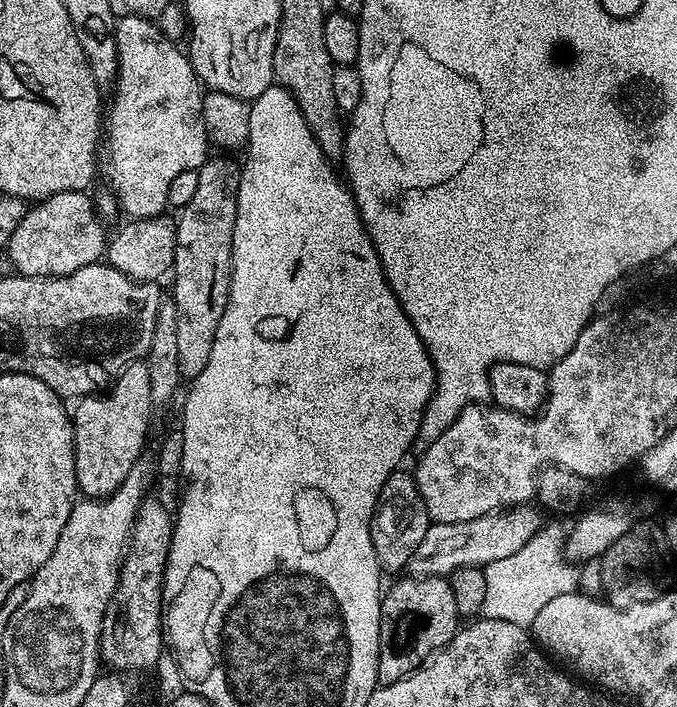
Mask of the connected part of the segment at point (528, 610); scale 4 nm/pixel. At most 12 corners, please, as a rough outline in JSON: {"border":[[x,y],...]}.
{"border":[[552,524],[484,568],[490,620],[531,626],[581,587]]}

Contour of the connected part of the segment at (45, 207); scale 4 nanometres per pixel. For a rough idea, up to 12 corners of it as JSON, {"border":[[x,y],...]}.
{"border":[[87,191],[25,211],[6,255],[22,276],[99,261],[106,235]]}

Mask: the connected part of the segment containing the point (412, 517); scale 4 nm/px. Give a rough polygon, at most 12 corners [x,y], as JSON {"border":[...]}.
{"border":[[411,471],[386,478],[370,538],[381,573],[403,573],[429,526]]}

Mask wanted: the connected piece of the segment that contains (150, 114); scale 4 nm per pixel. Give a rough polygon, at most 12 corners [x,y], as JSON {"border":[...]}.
{"border":[[146,16],[116,22],[106,108],[121,213],[210,156],[202,83]]}

